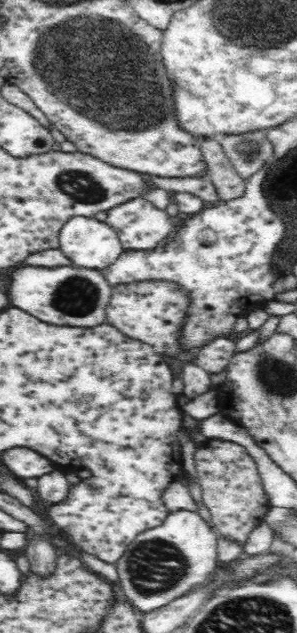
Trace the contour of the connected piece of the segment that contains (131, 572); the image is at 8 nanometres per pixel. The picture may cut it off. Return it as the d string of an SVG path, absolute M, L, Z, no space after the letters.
M184 510L170 512L161 525L139 533L114 563L125 602L139 614L152 612L201 587L218 564L217 533L198 512Z

